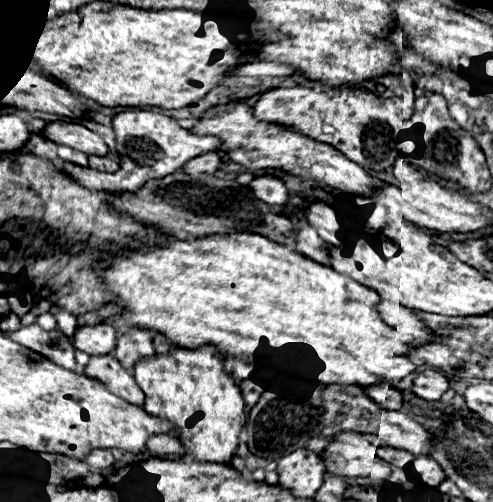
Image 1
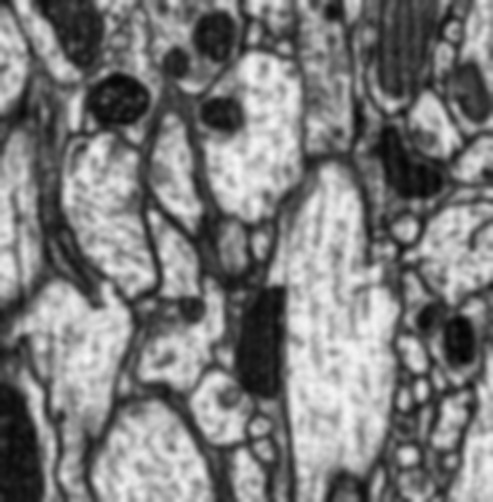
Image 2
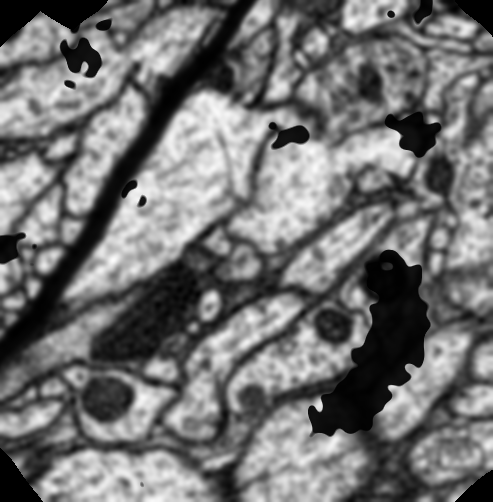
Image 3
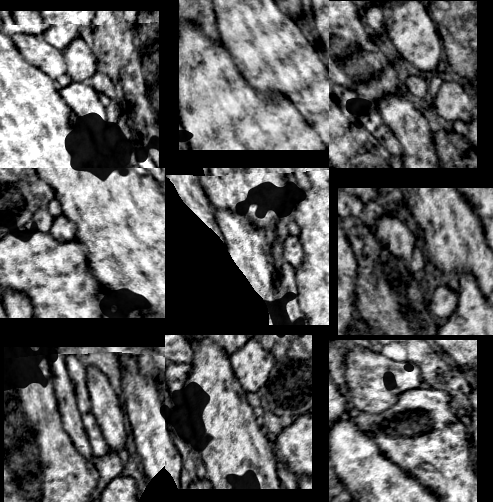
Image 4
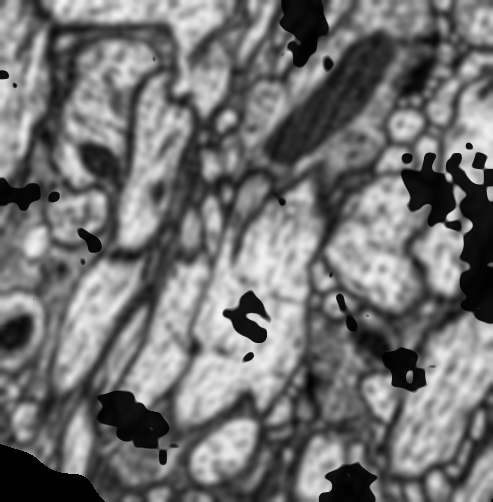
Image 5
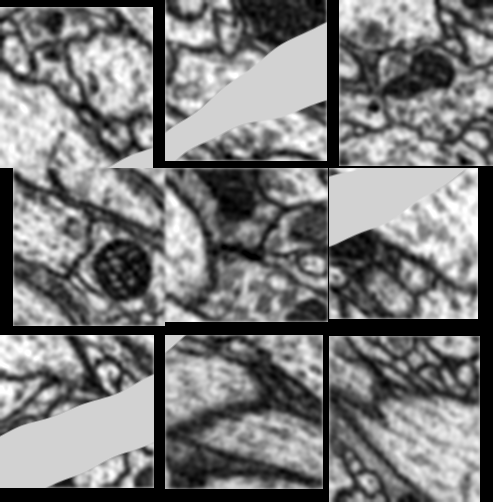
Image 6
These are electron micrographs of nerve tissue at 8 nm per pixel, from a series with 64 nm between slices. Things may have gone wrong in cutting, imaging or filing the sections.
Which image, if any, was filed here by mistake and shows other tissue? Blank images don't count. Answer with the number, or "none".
none

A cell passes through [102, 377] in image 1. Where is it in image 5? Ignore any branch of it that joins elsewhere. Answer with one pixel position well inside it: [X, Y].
[426, 146]

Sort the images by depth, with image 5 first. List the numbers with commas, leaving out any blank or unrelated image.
5, 4, 1, 3, 6, 2

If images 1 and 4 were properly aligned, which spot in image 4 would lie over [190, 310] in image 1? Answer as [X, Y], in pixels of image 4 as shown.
[128, 273]

